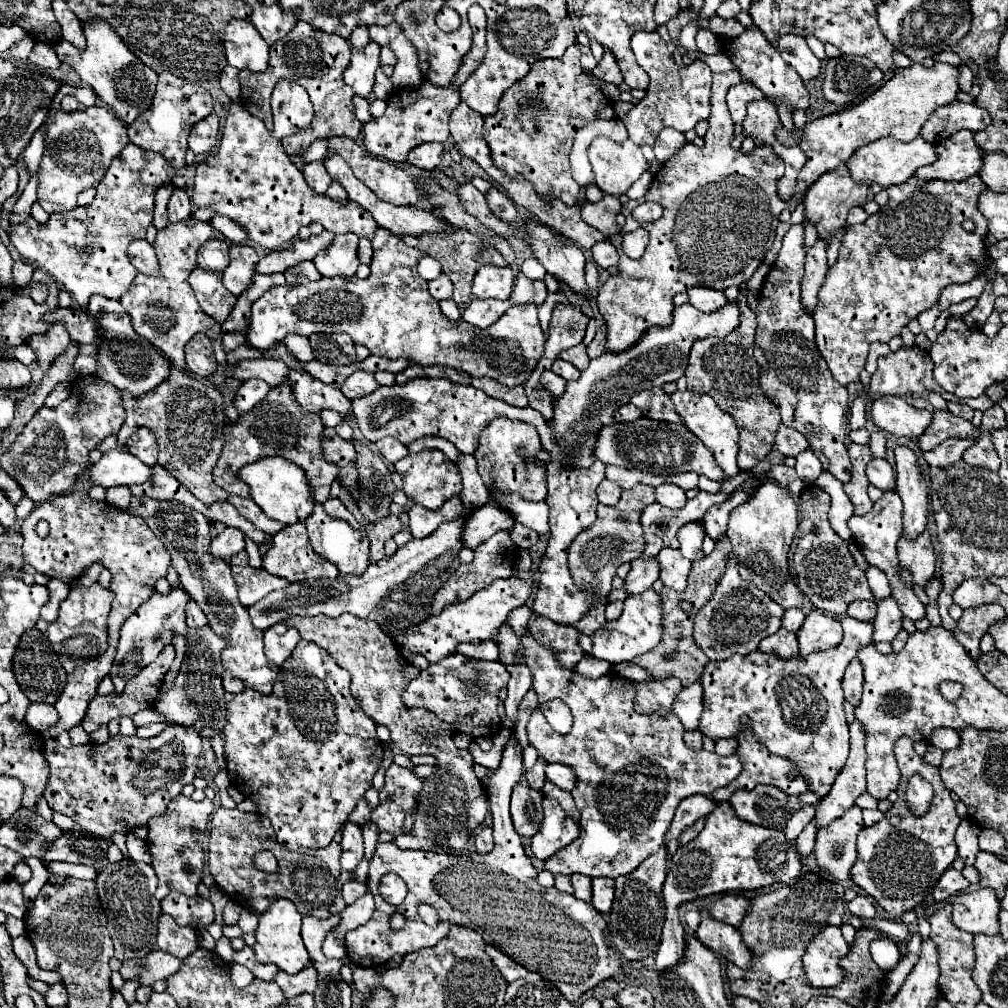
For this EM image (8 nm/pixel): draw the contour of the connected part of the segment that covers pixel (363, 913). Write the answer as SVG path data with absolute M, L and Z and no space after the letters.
M366 891L364 897L360 897L358 901L354 901L350 907L346 907L346 911L342 911L342 921L337 925L336 937L340 942L344 943L346 931L356 929L358 925L364 925L374 913L374 897L370 891Z

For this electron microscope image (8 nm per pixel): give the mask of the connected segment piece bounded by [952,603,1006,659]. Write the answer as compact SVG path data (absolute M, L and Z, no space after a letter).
M988 603L963 611L956 629L952 631L958 643L966 649L972 659L980 657L980 639L986 635L988 627L996 621L1006 619L1004 609L998 603Z

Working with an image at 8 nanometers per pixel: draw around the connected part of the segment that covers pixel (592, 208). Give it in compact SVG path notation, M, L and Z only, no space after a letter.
M604 195L598 203L586 203L582 207L582 219L592 225L594 229L602 231L606 237L620 233L620 227L616 225L616 215L620 211L620 201L616 197Z

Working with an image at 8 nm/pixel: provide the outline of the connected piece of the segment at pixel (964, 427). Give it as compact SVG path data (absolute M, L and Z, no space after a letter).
M934 411L934 419L930 427L918 437L922 451L932 451L940 443L944 443L950 437L960 439L976 439L980 437L980 429L974 427L970 421L954 417L950 411Z

